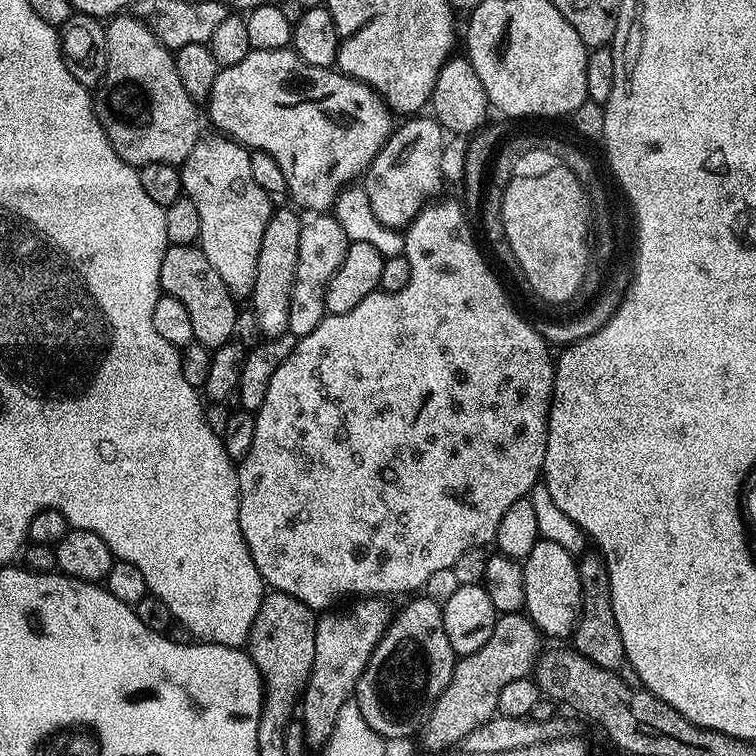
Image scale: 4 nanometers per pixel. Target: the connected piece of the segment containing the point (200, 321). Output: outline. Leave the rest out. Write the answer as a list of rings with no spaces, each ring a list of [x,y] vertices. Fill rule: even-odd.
[[[173,244],[166,249],[162,258],[160,287],[163,295],[178,298],[178,302],[186,306],[186,314],[190,314],[192,323],[192,335],[205,349],[218,349],[235,337],[237,301],[222,278],[218,278],[218,270],[210,266],[206,254],[196,244]]]

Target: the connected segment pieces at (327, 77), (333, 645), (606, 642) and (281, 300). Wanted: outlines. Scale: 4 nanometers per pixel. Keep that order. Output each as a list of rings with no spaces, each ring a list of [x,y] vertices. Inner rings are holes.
[[[291,47],[279,48],[278,50],[249,50],[237,64],[221,67],[216,73],[216,81],[212,87],[212,93],[208,95],[206,107],[208,107],[208,116],[212,119],[213,126],[216,127],[213,129],[219,130],[223,135],[238,141],[249,150],[265,152],[267,156],[274,158],[274,162],[278,162],[282,174],[286,178],[287,195],[292,196],[293,202],[291,201],[291,203],[293,205],[301,204],[302,207],[309,208],[307,211],[312,214],[327,213],[335,205],[340,193],[355,181],[352,179],[355,176],[357,178],[363,177],[367,173],[368,167],[372,165],[372,160],[378,154],[378,150],[382,150],[382,146],[394,131],[392,109],[385,104],[384,99],[370,85],[364,84],[361,80],[355,80],[353,76],[345,76],[335,67],[310,66]]]
[[[360,598],[341,612],[328,610],[316,621],[314,634],[314,666],[304,685],[298,705],[298,716],[304,726],[305,745],[327,745],[338,726],[345,704],[353,699],[356,684],[366,670],[372,651],[388,631],[394,619],[394,608],[384,598]]]
[[[588,550],[577,559],[578,578],[580,579],[580,618],[576,621],[576,630],[570,640],[576,651],[582,653],[590,662],[594,662],[603,668],[619,669],[619,664],[625,663],[624,647],[622,646],[622,634],[618,630],[618,622],[614,618],[614,602],[610,594],[610,574],[608,564],[604,561],[599,551]]]
[[[277,207],[272,213],[266,226],[266,234],[262,234],[262,246],[258,254],[258,270],[254,274],[254,286],[250,297],[250,310],[260,327],[261,337],[285,335],[290,322],[290,294],[296,281],[296,267],[298,266],[298,238],[300,237],[301,217],[291,212],[291,207]]]

